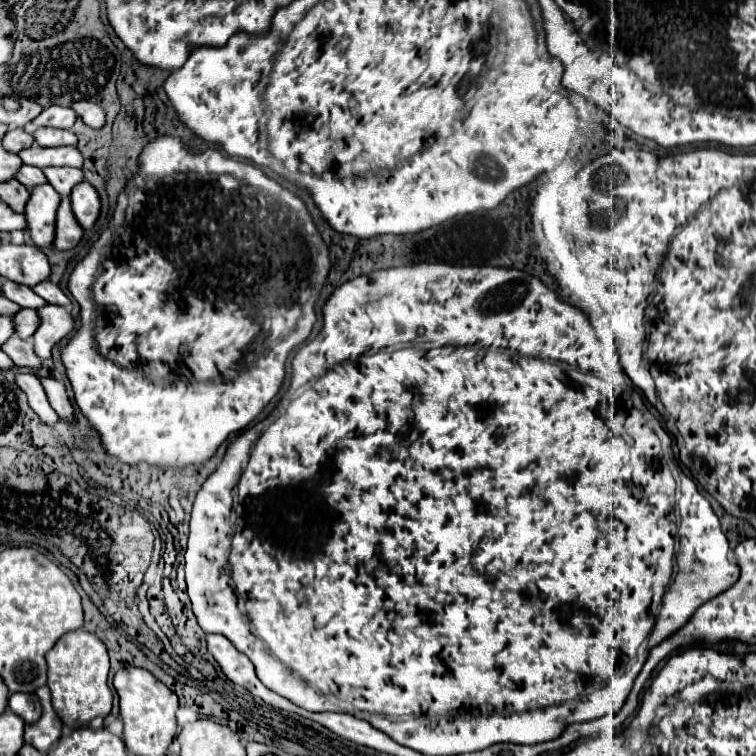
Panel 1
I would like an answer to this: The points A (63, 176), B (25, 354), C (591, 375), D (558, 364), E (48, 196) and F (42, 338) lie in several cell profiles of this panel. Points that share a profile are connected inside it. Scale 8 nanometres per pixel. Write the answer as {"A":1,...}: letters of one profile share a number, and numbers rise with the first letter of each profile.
{"A":1,"B":2,"C":3,"D":3,"E":4,"F":5}

